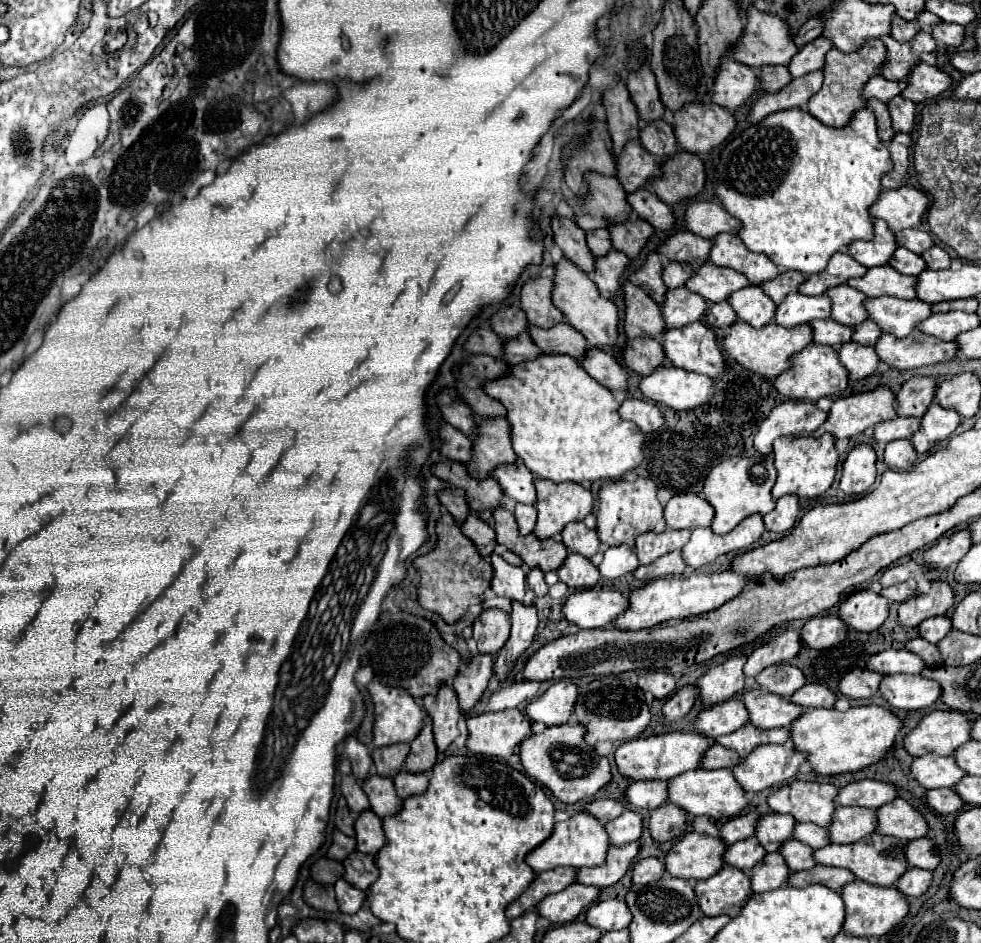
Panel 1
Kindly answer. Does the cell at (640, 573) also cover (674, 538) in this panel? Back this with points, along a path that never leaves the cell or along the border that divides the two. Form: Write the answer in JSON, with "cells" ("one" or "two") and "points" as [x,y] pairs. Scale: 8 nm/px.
{"cells":"two","points":[[640,565],[651,565],[651,563],[654,563],[657,559],[659,559],[659,557],[667,555],[667,553],[682,550]]}

